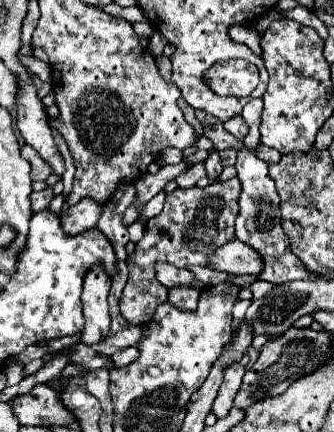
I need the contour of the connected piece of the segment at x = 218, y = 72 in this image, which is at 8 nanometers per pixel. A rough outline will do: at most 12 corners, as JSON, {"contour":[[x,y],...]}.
{"contour":[[244,59],[214,63],[206,85],[220,96],[246,97],[258,69]]}

